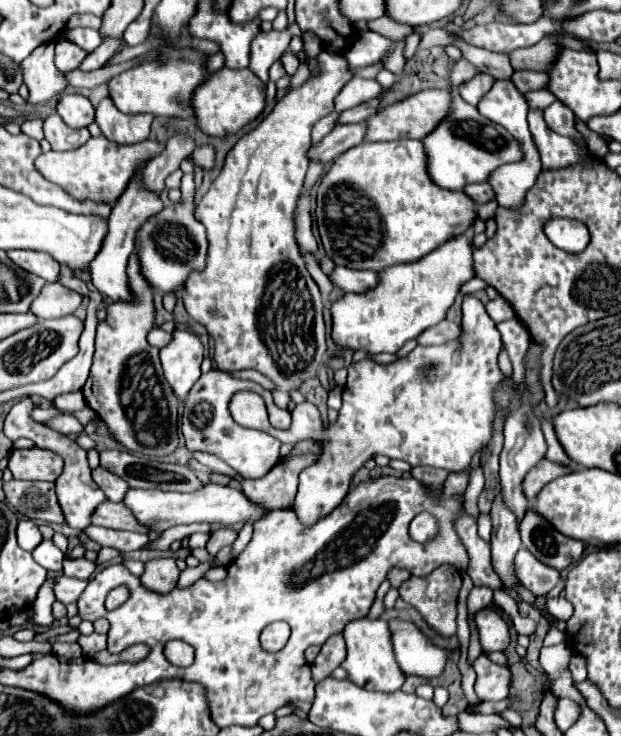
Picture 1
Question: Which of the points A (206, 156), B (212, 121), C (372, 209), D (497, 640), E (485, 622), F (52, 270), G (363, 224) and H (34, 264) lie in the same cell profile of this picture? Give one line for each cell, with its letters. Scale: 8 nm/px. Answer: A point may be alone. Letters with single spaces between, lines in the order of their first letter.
A
B
C G
D E
F H

